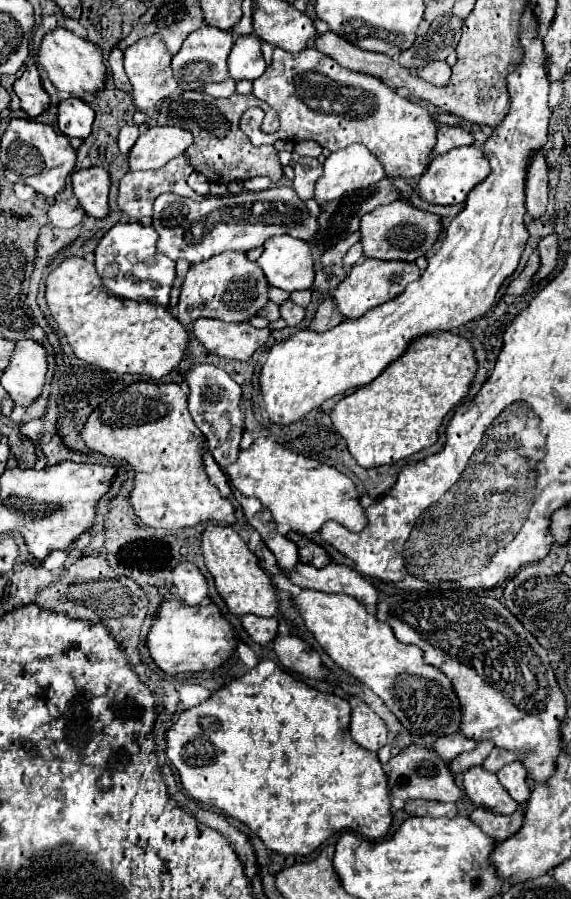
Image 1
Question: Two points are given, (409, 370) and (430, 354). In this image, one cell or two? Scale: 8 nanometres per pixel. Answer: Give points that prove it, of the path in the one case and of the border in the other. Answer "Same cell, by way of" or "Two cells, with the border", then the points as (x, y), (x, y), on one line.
Same cell, by way of (410, 361)

